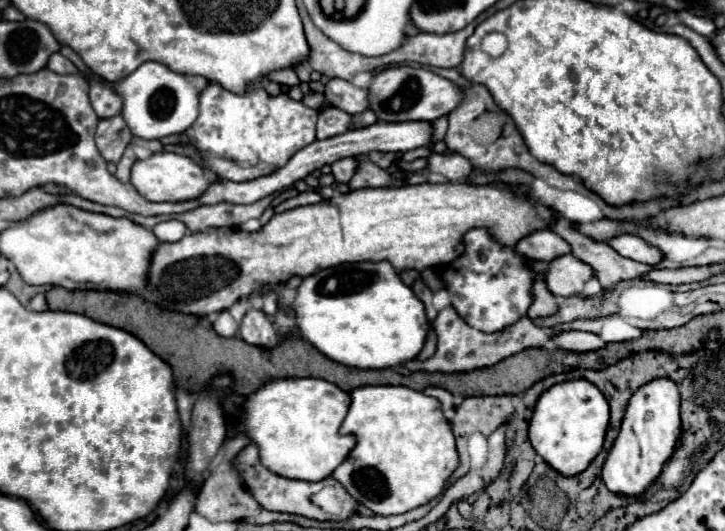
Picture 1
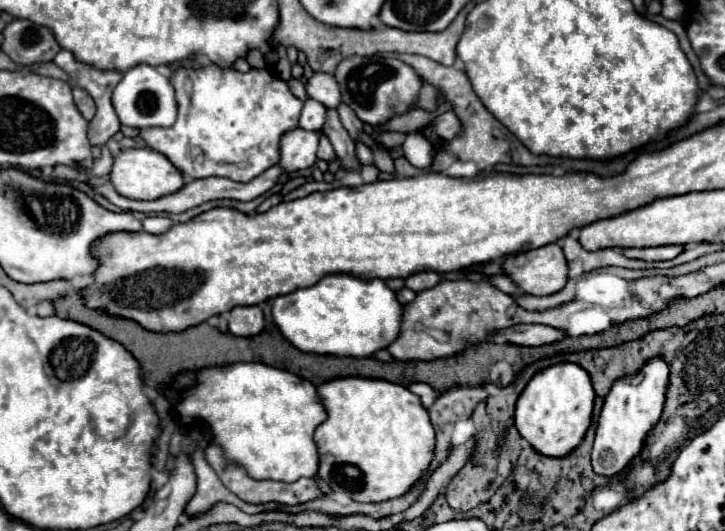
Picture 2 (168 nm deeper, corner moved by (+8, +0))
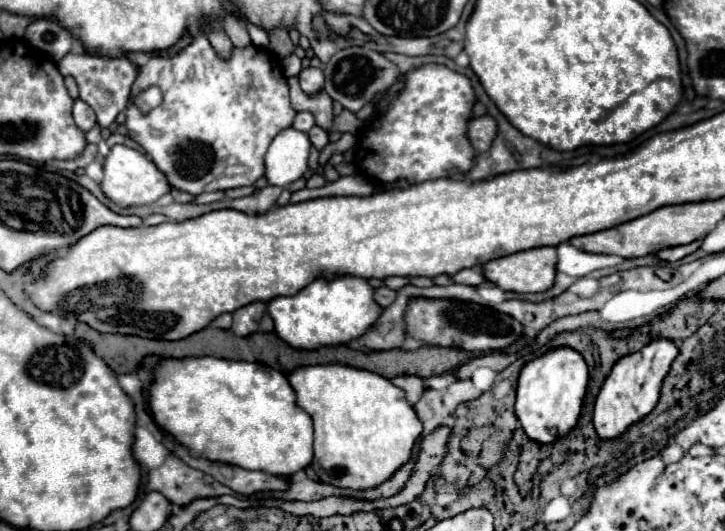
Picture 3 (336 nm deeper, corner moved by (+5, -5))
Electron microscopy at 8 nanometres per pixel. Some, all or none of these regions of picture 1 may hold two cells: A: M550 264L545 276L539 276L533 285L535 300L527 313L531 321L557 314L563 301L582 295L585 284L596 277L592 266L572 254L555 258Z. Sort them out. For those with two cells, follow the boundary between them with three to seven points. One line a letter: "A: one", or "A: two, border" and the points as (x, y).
A: two, border (544, 276), (543, 279), (546, 287), (563, 300)

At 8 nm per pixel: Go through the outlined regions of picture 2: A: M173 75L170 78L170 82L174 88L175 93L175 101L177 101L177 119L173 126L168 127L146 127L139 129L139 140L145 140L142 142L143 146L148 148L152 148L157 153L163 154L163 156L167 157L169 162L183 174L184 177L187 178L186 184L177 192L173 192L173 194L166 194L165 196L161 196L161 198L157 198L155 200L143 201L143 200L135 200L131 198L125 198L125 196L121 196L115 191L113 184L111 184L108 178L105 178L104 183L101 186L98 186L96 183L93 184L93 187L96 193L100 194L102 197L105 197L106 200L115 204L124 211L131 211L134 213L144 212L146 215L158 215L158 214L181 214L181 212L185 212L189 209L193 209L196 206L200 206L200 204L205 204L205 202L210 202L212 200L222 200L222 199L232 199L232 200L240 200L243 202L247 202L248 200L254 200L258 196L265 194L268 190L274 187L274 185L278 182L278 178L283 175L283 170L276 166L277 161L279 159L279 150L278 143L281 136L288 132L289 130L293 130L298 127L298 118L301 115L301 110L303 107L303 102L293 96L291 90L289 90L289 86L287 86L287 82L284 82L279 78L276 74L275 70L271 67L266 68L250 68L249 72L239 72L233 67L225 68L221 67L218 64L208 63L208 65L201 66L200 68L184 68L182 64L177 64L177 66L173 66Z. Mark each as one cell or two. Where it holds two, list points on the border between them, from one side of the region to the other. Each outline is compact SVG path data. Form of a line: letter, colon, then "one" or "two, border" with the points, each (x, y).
A: two, border (275, 166), (268, 167), (249, 181), (244, 182), (234, 181), (224, 176), (187, 179)

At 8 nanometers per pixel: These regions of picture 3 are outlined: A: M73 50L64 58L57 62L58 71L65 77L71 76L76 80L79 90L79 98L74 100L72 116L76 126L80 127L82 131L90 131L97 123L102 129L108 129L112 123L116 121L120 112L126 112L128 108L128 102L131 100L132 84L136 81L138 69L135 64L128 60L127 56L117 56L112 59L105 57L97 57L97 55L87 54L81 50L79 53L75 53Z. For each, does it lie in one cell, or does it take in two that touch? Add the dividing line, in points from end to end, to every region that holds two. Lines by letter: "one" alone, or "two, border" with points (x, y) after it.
A: two, border (79, 98), (92, 109), (97, 122)

